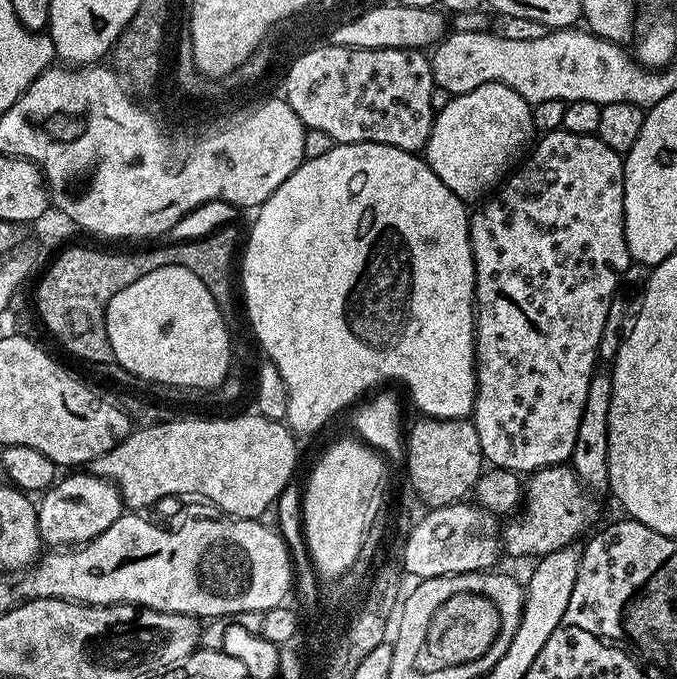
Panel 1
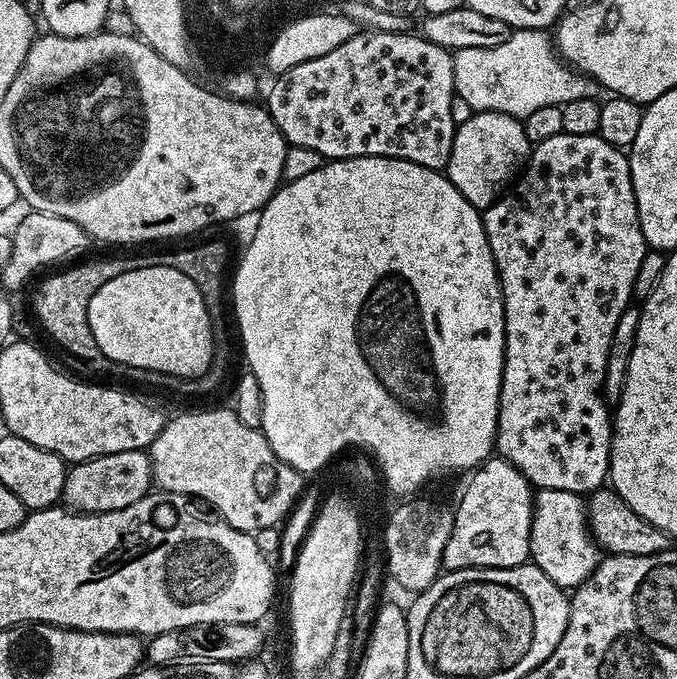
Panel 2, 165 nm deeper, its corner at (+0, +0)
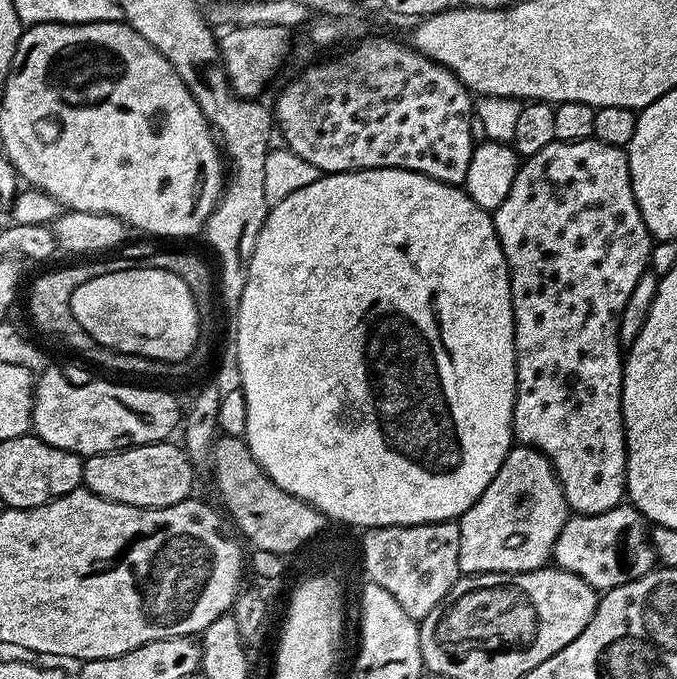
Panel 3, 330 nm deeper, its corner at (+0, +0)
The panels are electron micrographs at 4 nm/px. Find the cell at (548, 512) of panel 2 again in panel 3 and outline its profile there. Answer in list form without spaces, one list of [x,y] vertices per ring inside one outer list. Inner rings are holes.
[[[621,502],[602,514],[569,515],[554,542],[552,560],[555,567],[578,574],[578,578],[601,593],[634,578],[642,578],[642,574],[651,572],[658,564],[652,549],[649,521],[628,502]]]

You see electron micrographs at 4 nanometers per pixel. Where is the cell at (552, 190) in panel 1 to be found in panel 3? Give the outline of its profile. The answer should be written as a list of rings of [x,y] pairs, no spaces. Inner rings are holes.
[[[595,138],[582,142],[562,142],[556,139],[553,144],[546,146],[546,150],[538,150],[538,154],[527,157],[521,163],[514,178],[514,186],[510,194],[506,194],[506,202],[494,209],[494,223],[504,257],[508,260],[508,277],[512,280],[512,317],[516,323],[516,401],[512,411],[512,435],[521,445],[538,449],[551,462],[569,509],[573,513],[582,516],[602,514],[616,507],[626,496],[624,471],[628,449],[624,446],[624,415],[620,409],[624,360],[619,316],[626,306],[626,301],[630,299],[638,278],[642,278],[642,274],[649,267],[654,243],[646,222],[642,222],[642,214],[634,198],[627,151],[604,144]]]

